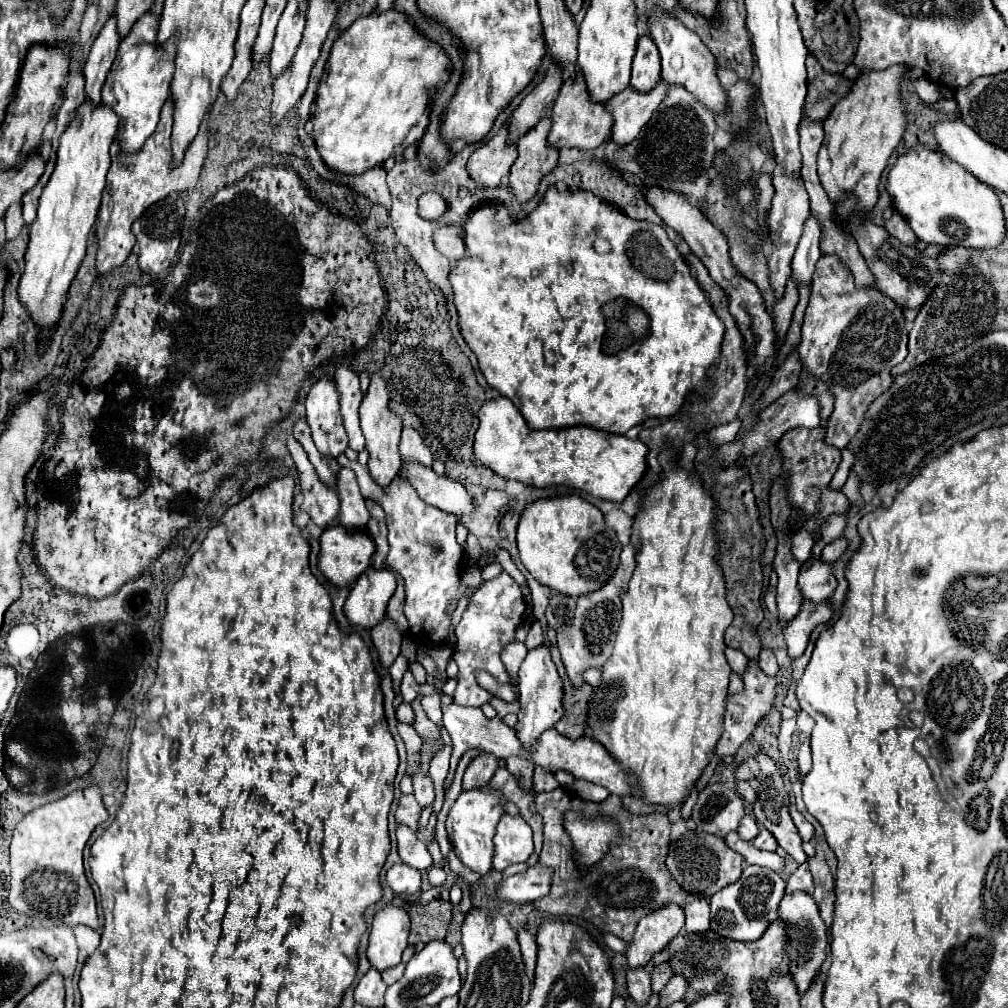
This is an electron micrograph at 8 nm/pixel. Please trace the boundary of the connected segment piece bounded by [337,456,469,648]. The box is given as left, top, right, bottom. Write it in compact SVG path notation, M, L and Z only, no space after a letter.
M339 456L337 462L355 472L363 498L377 502L385 510L391 546L387 566L401 574L405 582L403 608L411 624L411 632L421 644L427 644L429 648L443 646L451 630L451 616L447 614L447 608L451 604L457 604L469 592L469 588L461 584L461 574L465 570L465 552L455 538L457 518L439 508L427 506L419 498L417 490L399 476L395 478L395 482L391 482L391 486L387 486L387 490L379 490L379 486L375 486L375 482L371 480L367 466L361 466L357 460L349 462L345 456Z

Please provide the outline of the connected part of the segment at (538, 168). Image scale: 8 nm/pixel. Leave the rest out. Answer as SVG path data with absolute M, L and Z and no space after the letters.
M543 118L525 136L519 138L519 158L511 166L509 186L519 202L529 200L539 186L539 180L549 174L559 160L559 150L547 142L551 118Z

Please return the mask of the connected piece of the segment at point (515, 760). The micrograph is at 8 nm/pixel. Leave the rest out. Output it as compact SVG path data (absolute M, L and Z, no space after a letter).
M511 756L509 760L505 760L505 766L511 774L523 774L523 790L529 790L533 784L533 768L531 762L523 762L519 756Z

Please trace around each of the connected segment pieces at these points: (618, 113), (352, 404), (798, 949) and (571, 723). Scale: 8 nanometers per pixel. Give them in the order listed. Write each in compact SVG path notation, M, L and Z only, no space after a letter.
M659 80L657 86L649 92L633 90L631 86L623 92L619 92L611 102L607 102L607 110L613 114L613 132L611 138L617 144L631 142L639 130L649 122L651 114L657 110L659 102L663 102L669 94L673 84L667 84L665 80Z
M341 366L335 372L335 386L339 392L341 416L343 416L347 436L349 436L349 446L361 452L365 448L365 438L359 426L359 404L363 400L363 394L359 390L359 376L347 366Z
M793 892L793 894L785 894L781 906L779 906L779 920L787 922L787 932L789 932L789 942L787 942L787 952L791 956L791 968L789 972L795 978L797 990L803 994L811 980L821 972L821 966L827 958L827 926L819 916L819 908L815 904L815 900L805 894L805 892Z
M555 644L550 646L551 658L557 667L557 672L563 680L563 718L555 724L555 730L569 740L579 740L585 734L587 728L587 710L589 710L589 698L593 694L593 686L585 684L579 690L575 690L565 674L559 650Z

